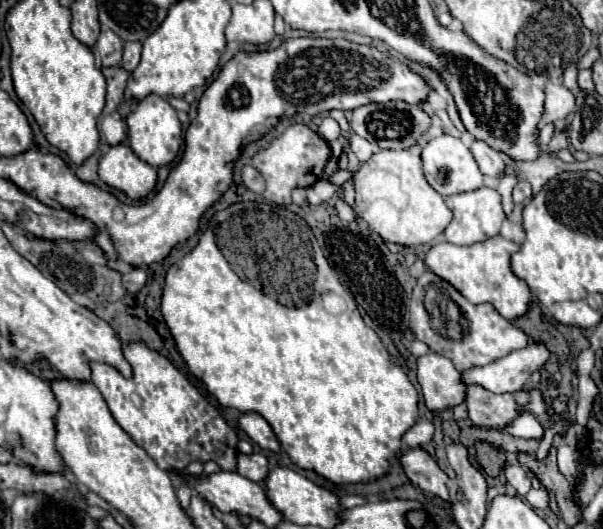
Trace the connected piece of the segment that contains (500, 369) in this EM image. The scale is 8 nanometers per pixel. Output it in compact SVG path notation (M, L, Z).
M528 343L524 349L512 351L496 363L474 367L462 373L462 381L466 385L482 385L492 393L518 391L528 385L530 375L538 371L548 361L548 357L550 351L544 343Z

